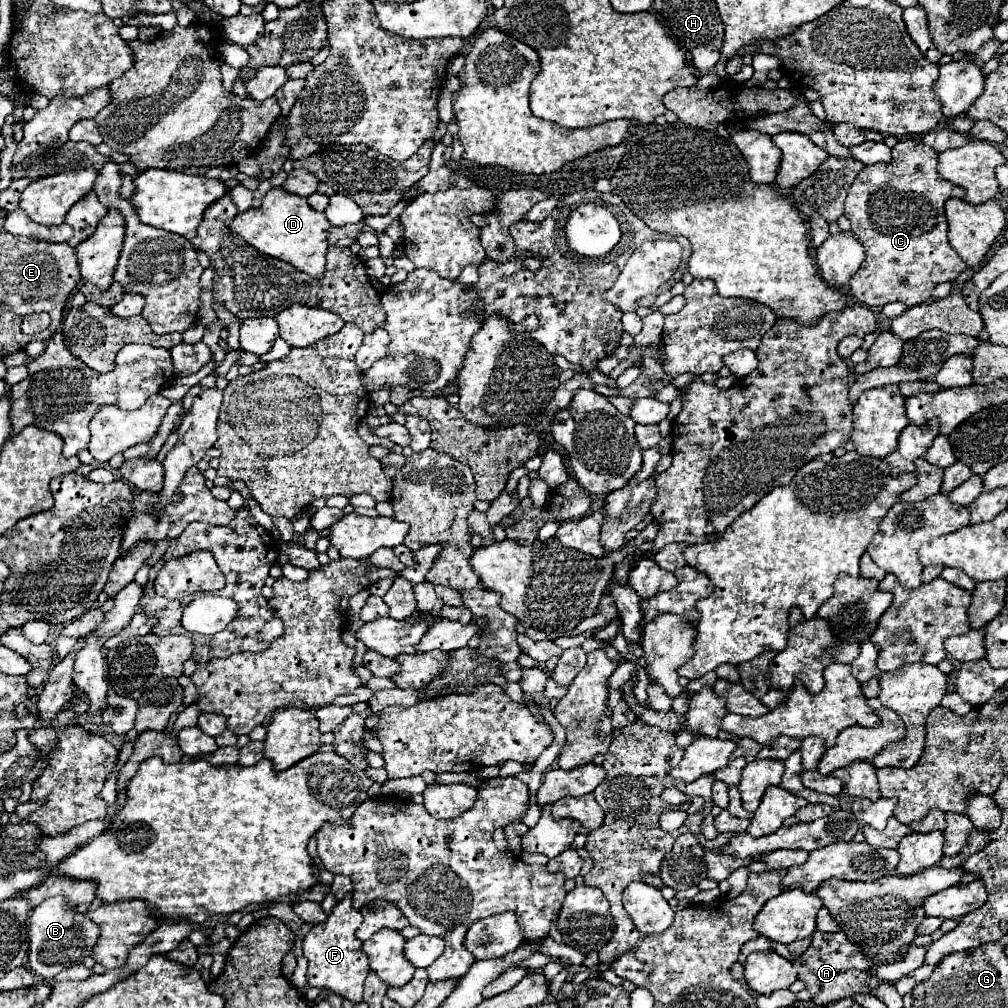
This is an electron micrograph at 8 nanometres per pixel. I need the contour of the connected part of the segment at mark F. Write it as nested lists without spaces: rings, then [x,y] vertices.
[[[345,895],[327,917],[325,923],[315,925],[303,941],[303,953],[309,961],[307,969],[307,983],[309,987],[331,989],[333,993],[349,999],[351,1003],[359,1003],[363,995],[363,981],[369,973],[369,963],[365,953],[361,951],[361,941],[355,937],[357,927],[363,923],[363,917],[351,905],[351,895]]]

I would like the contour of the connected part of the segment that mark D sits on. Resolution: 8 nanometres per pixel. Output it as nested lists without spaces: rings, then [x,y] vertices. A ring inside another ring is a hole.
[[[281,187],[271,189],[269,195],[265,195],[263,205],[259,209],[249,209],[245,213],[239,213],[229,223],[229,229],[235,231],[237,235],[241,235],[257,251],[261,251],[269,257],[287,261],[293,267],[313,275],[315,279],[319,279],[325,273],[329,227],[331,227],[331,223],[327,221],[325,213],[311,209],[305,197],[291,195]]]

